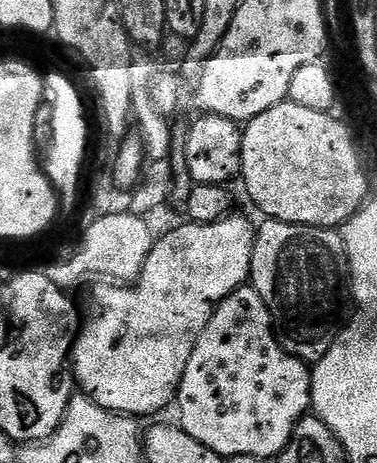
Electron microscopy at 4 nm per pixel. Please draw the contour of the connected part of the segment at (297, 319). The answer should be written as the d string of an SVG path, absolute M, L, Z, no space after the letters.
M273 220L263 223L257 227L254 236L249 281L270 310L272 329L278 343L301 362L316 363L326 355L336 337L338 293L342 290L342 282L344 286L344 271L348 266L346 245L342 243L341 233L328 226L301 226Z

